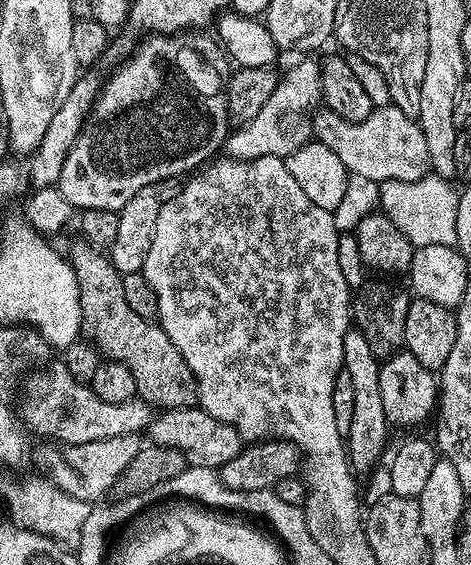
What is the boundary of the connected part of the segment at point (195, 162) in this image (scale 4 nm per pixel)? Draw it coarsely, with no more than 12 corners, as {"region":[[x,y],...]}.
{"region":[[147,36],[56,188],[117,213],[225,146],[227,94]]}

